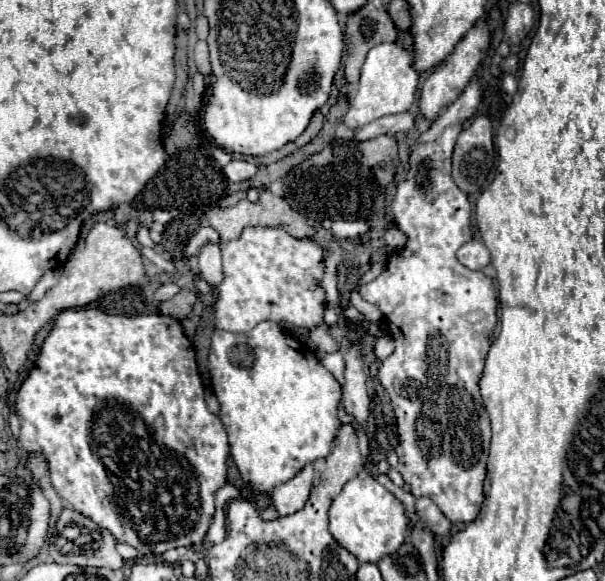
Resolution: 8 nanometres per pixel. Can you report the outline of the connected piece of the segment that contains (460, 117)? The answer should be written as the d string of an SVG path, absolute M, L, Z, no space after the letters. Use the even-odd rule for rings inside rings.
M473 79L467 89L461 93L461 97L457 101L453 101L447 109L443 109L443 113L435 119L435 123L423 131L415 143L411 145L409 149L409 171L407 171L407 177L403 181L397 183L397 193L391 201L391 211L393 211L393 221L395 225L405 233L407 237L407 243L405 247L399 251L399 255L391 255L389 261L387 261L387 269L371 283L363 285L359 289L361 297L379 307L379 311L385 315L387 319L387 327L389 327L389 333L391 337L395 339L395 351L393 355L389 355L381 365L379 365L379 381L383 385L383 389L387 391L389 399L391 399L391 407L393 407L393 413L395 413L395 419L397 419L397 433L399 433L399 445L395 447L397 455L399 455L399 465L397 465L397 471L403 475L405 483L411 485L411 493L415 497L431 497L439 509L443 511L443 515L449 519L449 521L459 521L459 523L471 523L479 509L481 509L481 503L483 503L483 477L485 477L485 463L487 463L487 453L489 453L489 439L491 439L491 427L489 427L489 417L487 417L487 411L483 407L483 399L481 399L481 393L479 393L479 373L483 371L483 361L487 357L487 349L489 349L489 333L491 329L495 327L497 323L497 295L495 295L495 287L493 287L493 281L483 273L483 271L471 271L467 269L465 265L461 265L455 257L457 249L471 241L473 233L471 233L471 203L467 199L467 195L453 183L451 179L451 155L453 155L453 145L455 145L455 139L457 135L461 133L463 129L463 123L475 115L477 111L477 105L481 101L481 85L477 79ZM425 403L429 403L431 407L425 409Z

